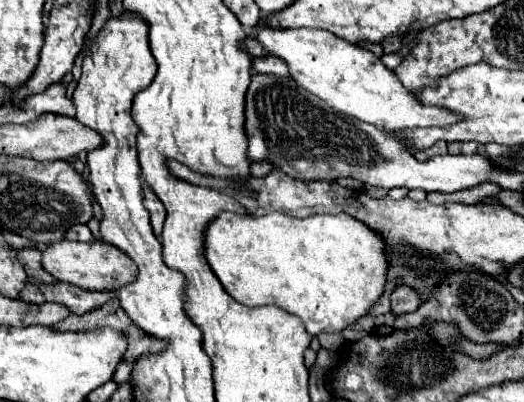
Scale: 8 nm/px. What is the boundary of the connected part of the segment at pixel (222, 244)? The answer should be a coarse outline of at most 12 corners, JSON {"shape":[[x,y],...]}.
{"shape":[[220,213],[204,255],[242,305],[310,335],[384,293],[382,241],[350,215]]}

